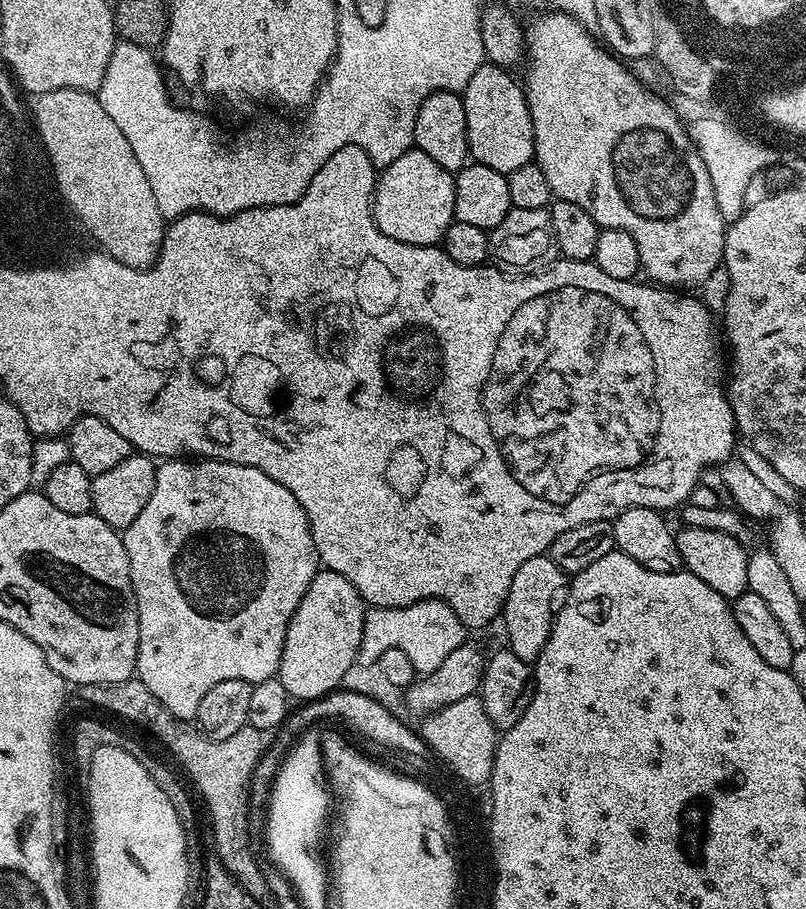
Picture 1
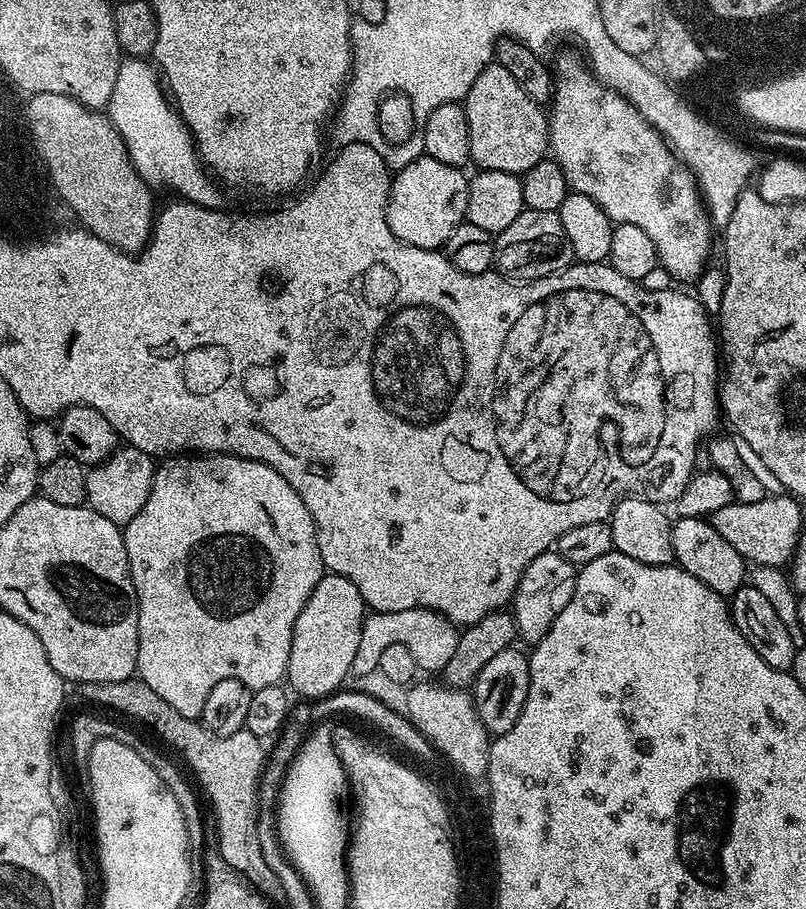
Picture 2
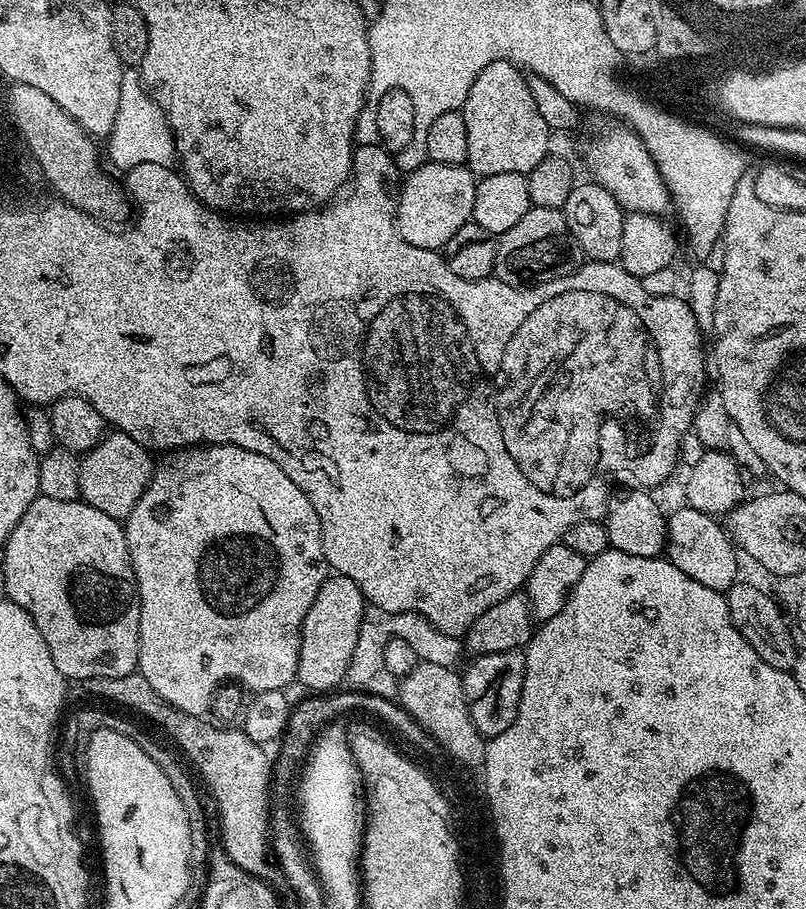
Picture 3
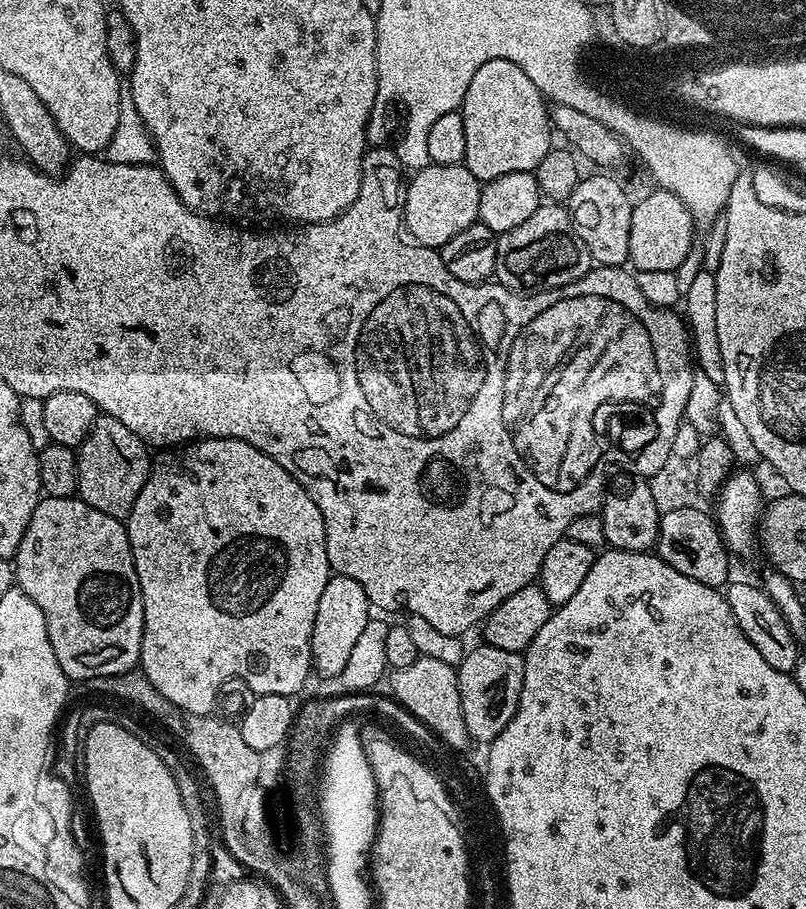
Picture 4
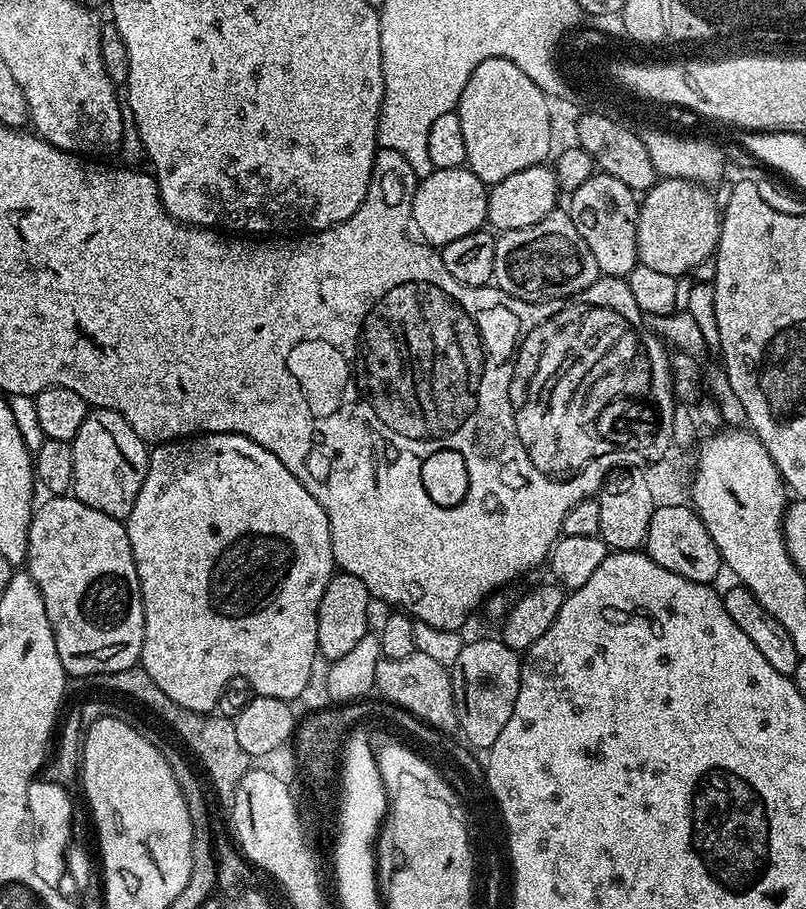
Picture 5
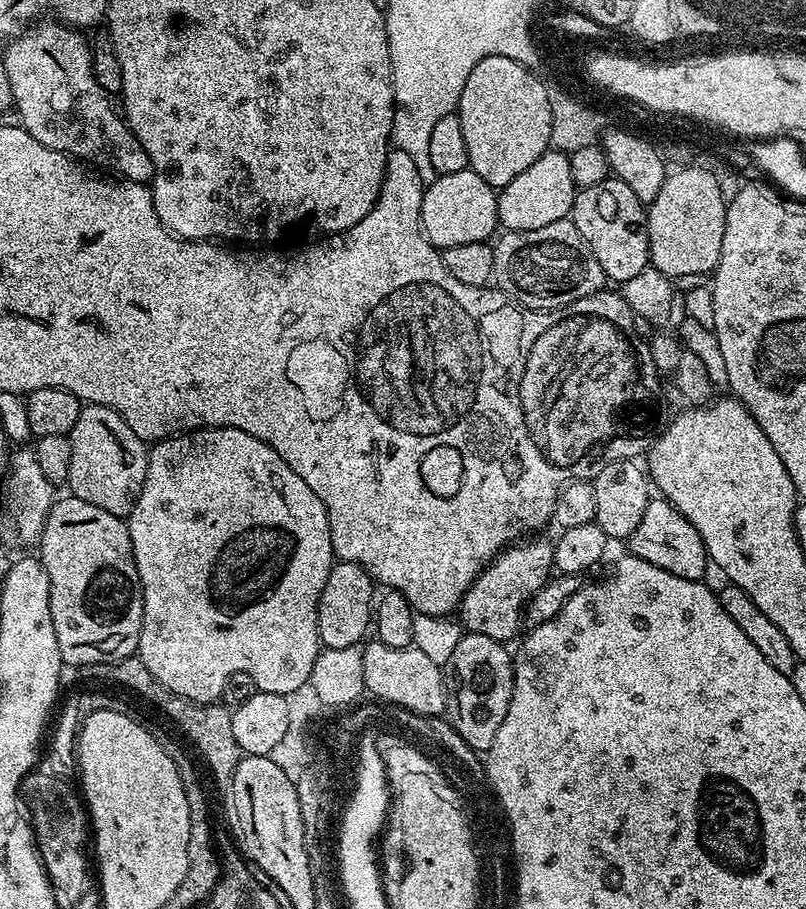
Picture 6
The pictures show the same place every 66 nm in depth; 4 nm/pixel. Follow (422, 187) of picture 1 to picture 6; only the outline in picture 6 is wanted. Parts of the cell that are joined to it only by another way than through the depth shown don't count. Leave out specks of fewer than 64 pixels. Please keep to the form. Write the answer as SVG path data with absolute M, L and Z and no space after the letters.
M467 167L458 170L458 174L446 174L437 176L424 189L422 198L422 210L420 211L420 226L424 229L424 237L429 240L438 250L450 246L462 246L462 242L482 242L491 237L492 231L497 231L498 221L496 218L497 189L491 188L478 174Z

